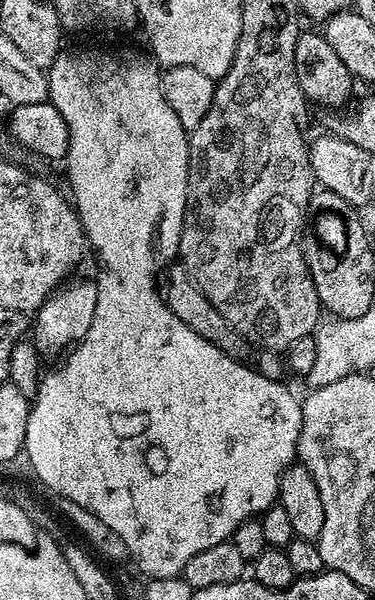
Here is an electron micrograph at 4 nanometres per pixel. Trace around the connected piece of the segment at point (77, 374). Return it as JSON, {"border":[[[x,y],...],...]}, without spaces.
{"border":[[[63,51],[52,62],[46,75],[50,92],[48,100],[56,107],[56,111],[60,111],[60,115],[64,115],[64,123],[68,123],[70,142],[64,158],[66,177],[70,180],[68,193],[78,211],[89,248],[92,253],[94,249],[95,255],[98,256],[98,294],[88,335],[84,335],[84,339],[65,354],[66,362],[59,369],[54,369],[51,373],[49,370],[39,383],[38,394],[32,399],[28,415],[24,457],[30,460],[35,475],[52,492],[59,493],[62,501],[71,501],[84,507],[84,511],[92,511],[96,519],[100,519],[107,527],[112,527],[112,531],[116,531],[116,535],[124,539],[129,560],[134,560],[139,571],[147,573],[145,576],[153,579],[179,576],[188,559],[192,559],[192,555],[200,555],[200,551],[208,551],[208,547],[216,547],[216,543],[231,540],[236,527],[257,518],[277,502],[278,479],[288,466],[295,464],[298,456],[302,401],[294,398],[293,391],[286,383],[265,378],[256,368],[228,356],[224,351],[220,351],[220,347],[208,343],[208,339],[196,335],[196,331],[192,331],[188,323],[176,319],[176,315],[166,305],[166,298],[160,288],[160,274],[171,264],[170,260],[178,257],[182,222],[186,219],[190,138],[180,119],[176,119],[176,111],[168,107],[168,99],[164,99],[163,70],[153,56],[143,53]]]}

